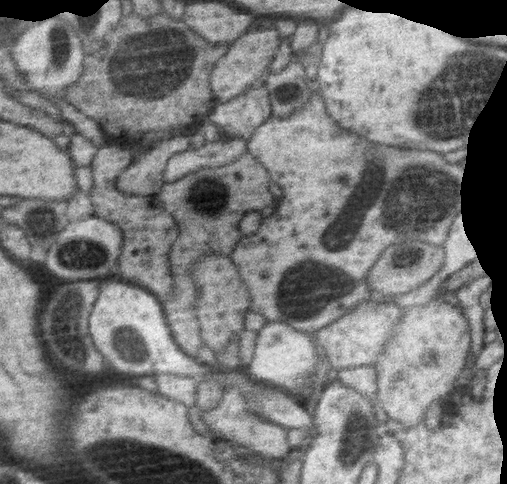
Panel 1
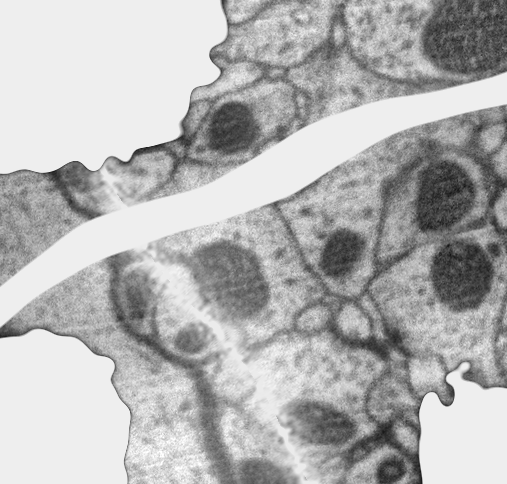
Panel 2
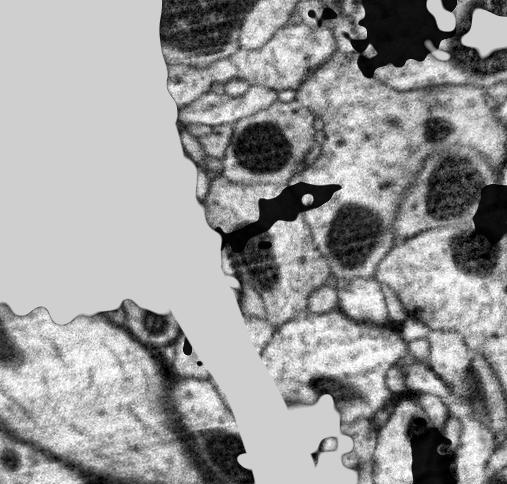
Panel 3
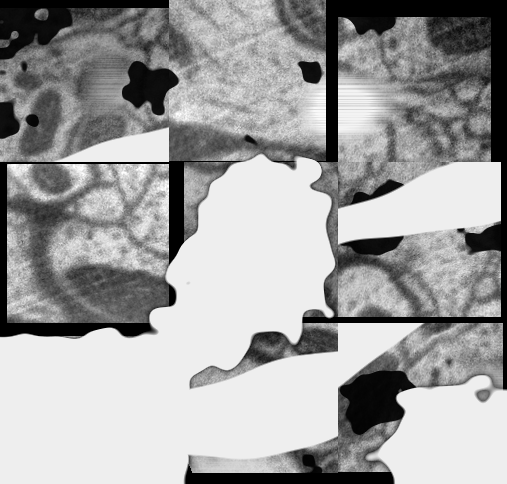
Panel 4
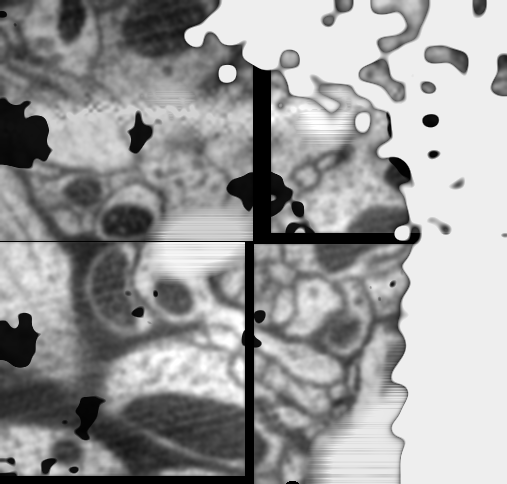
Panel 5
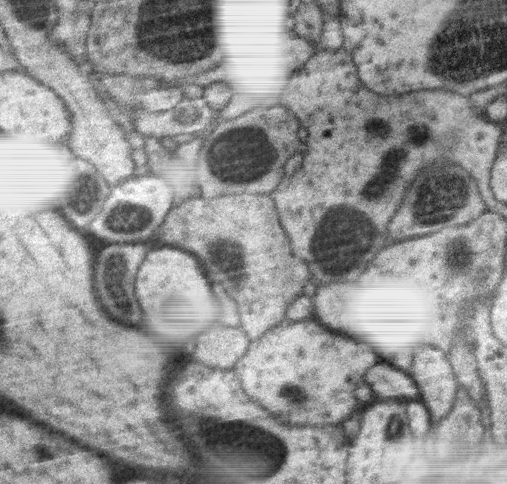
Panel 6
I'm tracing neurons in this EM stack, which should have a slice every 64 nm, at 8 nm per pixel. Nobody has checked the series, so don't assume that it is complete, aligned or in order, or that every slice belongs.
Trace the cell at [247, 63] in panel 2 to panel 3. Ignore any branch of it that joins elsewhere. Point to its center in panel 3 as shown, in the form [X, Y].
[213, 109]

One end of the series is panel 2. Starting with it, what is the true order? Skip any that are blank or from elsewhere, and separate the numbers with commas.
2, 3, 6, 4, 1, 5

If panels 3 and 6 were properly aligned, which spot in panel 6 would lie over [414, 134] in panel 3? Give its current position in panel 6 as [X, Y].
[399, 139]

